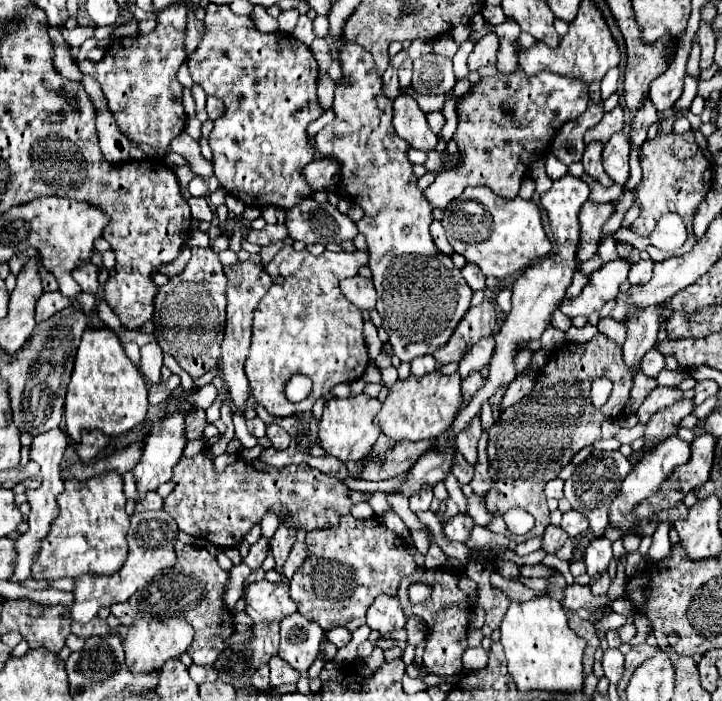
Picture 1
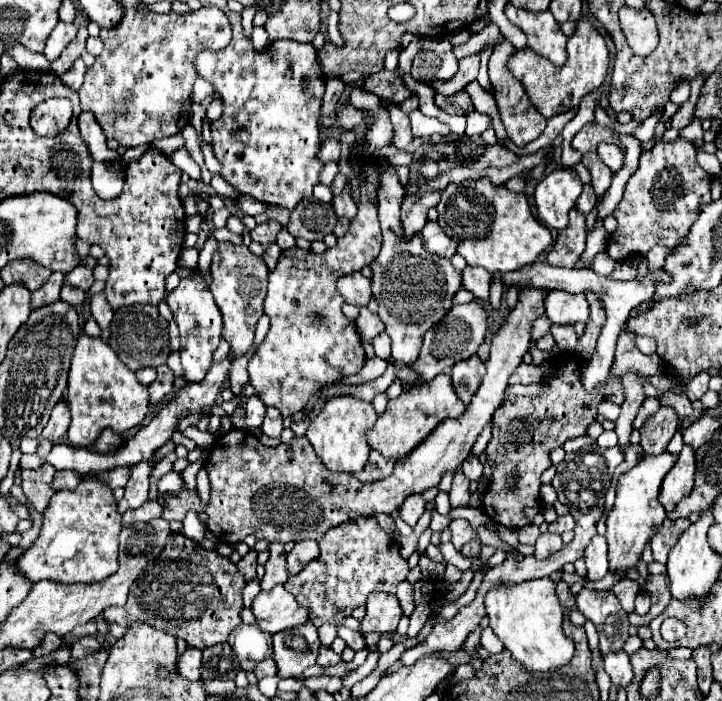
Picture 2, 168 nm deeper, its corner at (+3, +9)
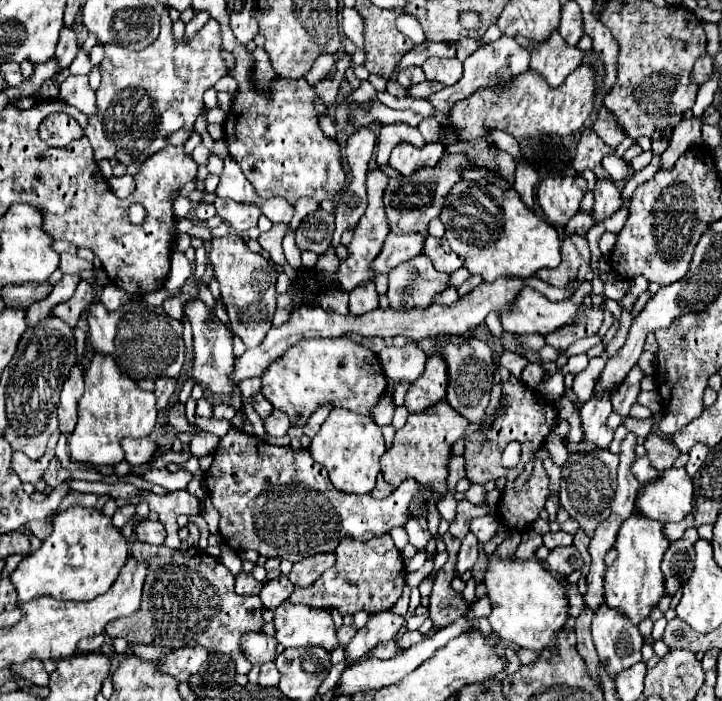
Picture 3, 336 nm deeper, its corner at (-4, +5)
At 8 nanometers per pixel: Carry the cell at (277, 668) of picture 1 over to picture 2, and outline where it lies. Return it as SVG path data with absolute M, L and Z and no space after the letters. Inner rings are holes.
M267 658L267 660L259 662L259 664L255 666L253 674L257 676L257 680L261 680L261 678L265 678L265 676L275 676L275 674L277 674L277 666L275 666L273 658Z

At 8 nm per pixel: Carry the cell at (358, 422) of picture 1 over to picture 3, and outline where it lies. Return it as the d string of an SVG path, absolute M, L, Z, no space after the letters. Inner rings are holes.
M332 408L330 416L314 436L310 444L312 458L320 462L328 474L332 484L346 494L368 494L376 484L376 476L380 472L380 454L384 454L384 436L380 426L362 414L354 414L346 408Z

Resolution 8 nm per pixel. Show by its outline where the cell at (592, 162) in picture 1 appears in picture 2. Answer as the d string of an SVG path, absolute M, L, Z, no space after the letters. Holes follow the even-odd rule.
M585 152L583 154L583 166L587 166L587 170L591 172L591 184L593 184L593 190L597 196L603 196L609 186L611 186L611 178L613 178L613 172L597 158L595 152Z

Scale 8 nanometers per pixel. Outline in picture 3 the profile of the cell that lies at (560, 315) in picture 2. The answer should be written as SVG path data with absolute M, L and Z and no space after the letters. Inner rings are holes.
M526 286L512 304L512 310L502 314L502 328L518 334L538 332L546 336L566 324L576 324L582 314L582 304L584 298L580 296L580 290L562 302L550 302L534 288Z

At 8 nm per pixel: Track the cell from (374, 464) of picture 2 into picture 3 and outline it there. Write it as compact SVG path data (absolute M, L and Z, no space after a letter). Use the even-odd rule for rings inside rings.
M380 474L380 478L378 478L378 482L376 482L376 486L374 486L374 490L370 492L374 498L386 498L386 496L390 496L394 492L394 486L390 486L390 482L386 482L384 480L384 476Z

